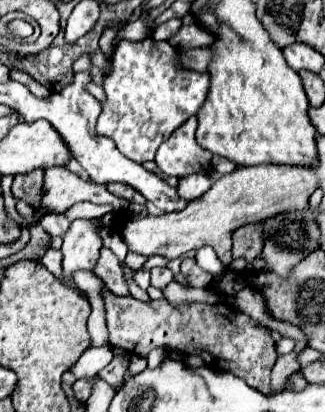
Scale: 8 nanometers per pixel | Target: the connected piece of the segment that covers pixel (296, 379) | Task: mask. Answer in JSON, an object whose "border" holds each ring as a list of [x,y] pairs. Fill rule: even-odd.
{"border":[[[300,370],[294,372],[294,374],[290,374],[290,378],[286,380],[286,390],[292,390],[292,392],[300,392],[300,390],[304,390],[306,386],[308,386],[308,382],[306,382],[306,378],[302,376]]]}

